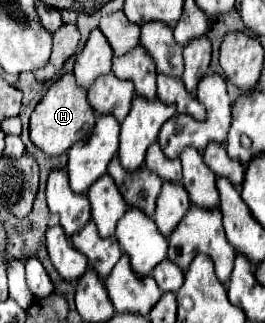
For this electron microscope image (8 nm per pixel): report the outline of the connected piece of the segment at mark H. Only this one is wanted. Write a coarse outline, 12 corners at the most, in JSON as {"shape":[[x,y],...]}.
{"shape":[[74,74],[56,80],[30,116],[48,158],[86,140],[96,114]]}

